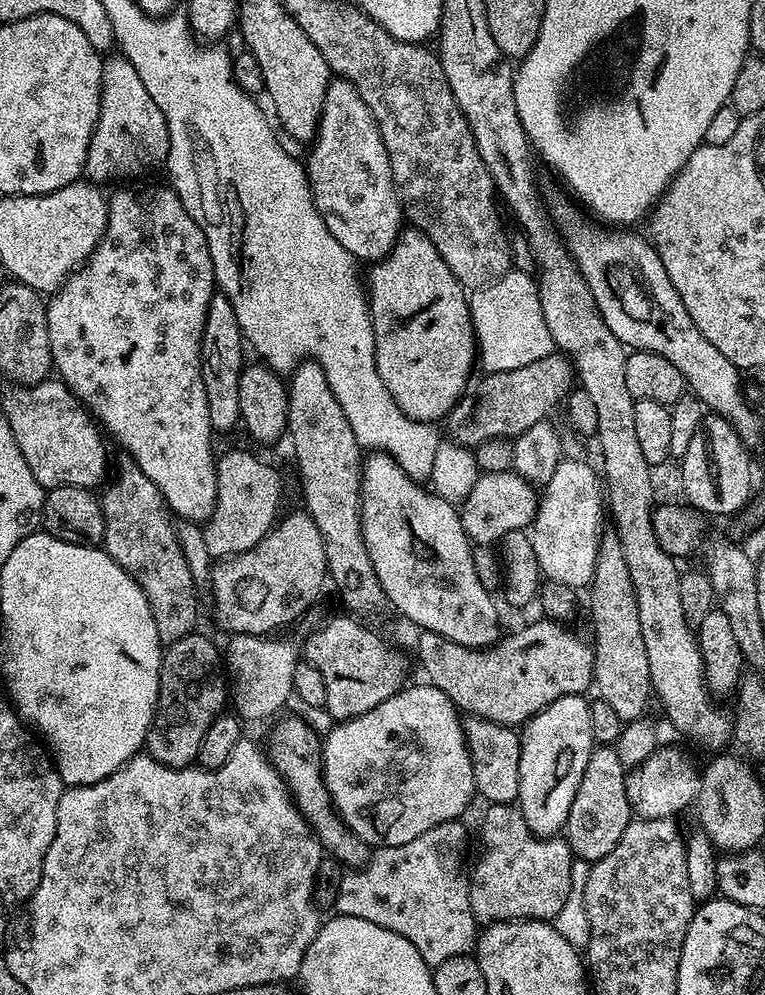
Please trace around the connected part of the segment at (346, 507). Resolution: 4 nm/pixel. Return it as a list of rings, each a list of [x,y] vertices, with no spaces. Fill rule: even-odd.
[[[303,359],[296,365],[287,381],[288,389],[288,431],[287,439],[292,439],[292,452],[296,455],[296,468],[300,471],[300,482],[304,490],[304,504],[308,515],[314,518],[318,530],[322,534],[322,542],[326,546],[326,562],[331,583],[336,583],[340,596],[349,613],[357,617],[372,616],[383,608],[389,607],[388,595],[382,590],[382,582],[378,582],[378,574],[374,570],[374,562],[366,550],[366,542],[360,525],[360,474],[362,471],[362,449],[358,438],[354,438],[354,430],[350,430],[350,422],[346,422],[346,414],[342,414],[342,406],[338,406],[338,398],[330,390],[330,382],[326,382],[326,374],[316,360]]]

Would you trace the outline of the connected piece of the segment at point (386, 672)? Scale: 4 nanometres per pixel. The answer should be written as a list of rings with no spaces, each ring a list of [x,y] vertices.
[[[343,615],[326,621],[324,628],[310,633],[304,650],[302,646],[303,659],[310,666],[318,666],[326,681],[326,712],[336,722],[353,720],[374,710],[374,706],[405,687],[404,679],[408,676],[408,664],[402,653],[395,652],[382,637],[363,628],[359,619]]]

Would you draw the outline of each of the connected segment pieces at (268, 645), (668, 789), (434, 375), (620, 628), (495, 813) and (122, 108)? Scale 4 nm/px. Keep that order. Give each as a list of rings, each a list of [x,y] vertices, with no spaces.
[[[235,633],[224,650],[226,678],[229,685],[229,701],[235,715],[243,721],[262,720],[278,711],[293,695],[294,670],[299,653],[288,642],[261,636]]]
[[[661,746],[640,767],[628,772],[627,800],[633,813],[641,819],[671,819],[699,799],[701,775],[699,767],[696,768],[682,751]]]
[[[415,226],[405,227],[394,247],[371,268],[372,273],[366,276],[366,288],[370,293],[378,374],[402,414],[411,420],[443,421],[469,391],[468,379],[472,376],[472,367],[478,364],[476,330],[472,327],[466,289],[454,278],[450,266],[442,262],[442,254],[438,254],[434,242]]]
[[[615,530],[600,537],[600,549],[594,566],[594,578],[587,593],[592,607],[592,628],[596,631],[596,662],[594,688],[599,699],[604,700],[625,722],[638,720],[645,715],[648,699],[653,699],[650,662],[646,662],[646,642],[642,642],[642,622],[638,622],[638,602],[622,554],[622,542]]]
[[[515,803],[488,804],[484,817],[480,820],[480,840],[484,845],[480,848],[480,857],[472,868],[472,876],[468,880],[470,906],[474,910],[477,925],[487,926],[503,920],[543,920],[555,921],[558,910],[570,898],[572,889],[572,847],[567,839],[560,836],[536,836],[530,826],[526,826],[526,818],[522,818],[519,807]]]
[[[112,54],[104,60],[102,66],[102,90],[100,91],[100,113],[98,114],[98,122],[94,134],[90,138],[90,146],[86,154],[86,162],[84,163],[83,175],[89,181],[101,182],[100,180],[120,180],[116,182],[128,182],[131,176],[140,176],[143,172],[148,172],[151,168],[160,168],[165,163],[170,150],[170,134],[167,132],[166,118],[163,117],[163,112],[158,108],[157,103],[150,98],[149,91],[146,90],[146,85],[142,83],[142,78],[138,78],[138,70],[134,70],[134,66],[130,66],[130,62],[123,56],[123,54]]]

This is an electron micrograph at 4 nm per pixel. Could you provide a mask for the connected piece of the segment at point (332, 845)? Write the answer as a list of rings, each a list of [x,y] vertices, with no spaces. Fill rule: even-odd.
[[[280,720],[272,732],[270,756],[277,772],[284,777],[285,785],[292,799],[296,801],[296,807],[300,809],[300,813],[320,839],[320,846],[325,853],[348,864],[344,866],[349,869],[363,868],[370,859],[370,846],[345,826],[332,805],[332,799],[324,785],[321,737],[319,735],[316,737],[315,730],[304,720]]]

